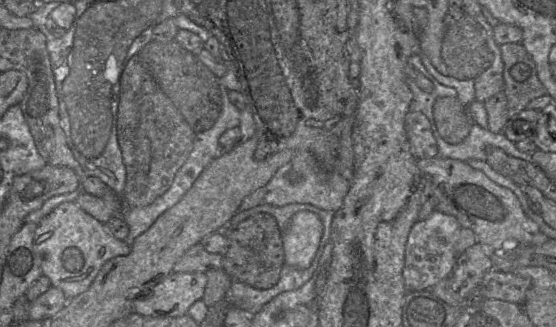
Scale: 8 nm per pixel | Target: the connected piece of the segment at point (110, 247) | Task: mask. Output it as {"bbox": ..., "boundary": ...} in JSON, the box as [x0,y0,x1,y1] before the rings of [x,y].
{"bbox":[33,202,131,300],"boundary":[[[75,202],[61,203],[45,216],[38,224],[33,243],[42,257],[43,275],[50,278],[52,286],[62,289],[68,300],[89,289],[105,262],[131,251],[131,246],[116,238],[106,223],[85,212]]]}

